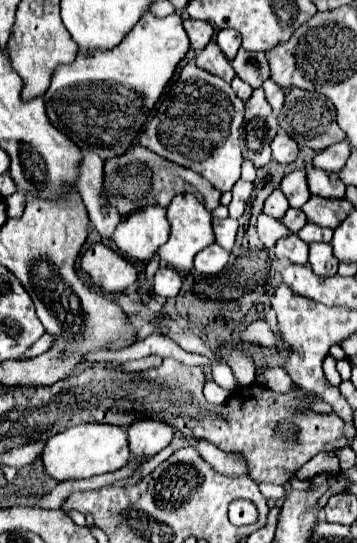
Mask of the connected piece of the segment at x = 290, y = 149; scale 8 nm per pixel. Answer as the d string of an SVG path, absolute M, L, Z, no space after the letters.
M279 132L279 134L273 138L271 150L273 150L273 158L275 158L277 162L281 162L281 164L293 162L293 160L297 158L297 152L299 152L297 142L295 142L289 134L285 134L285 132Z

